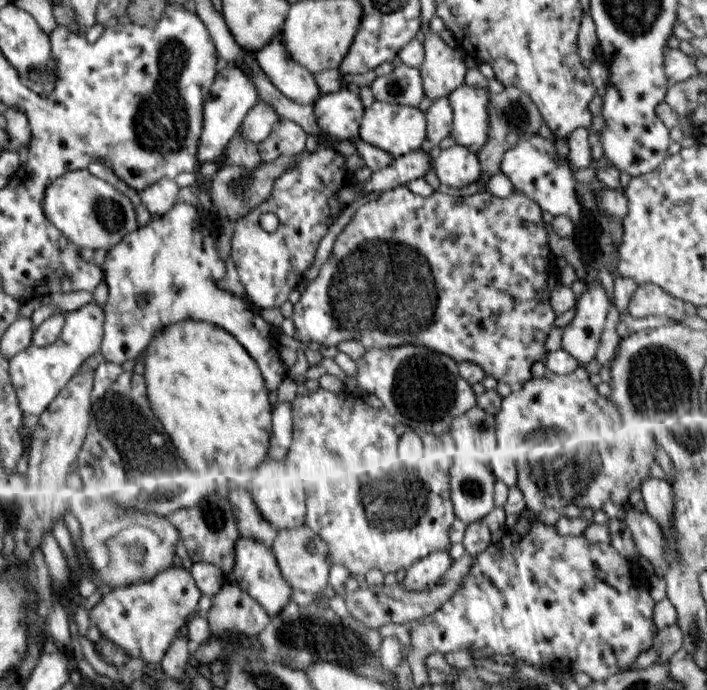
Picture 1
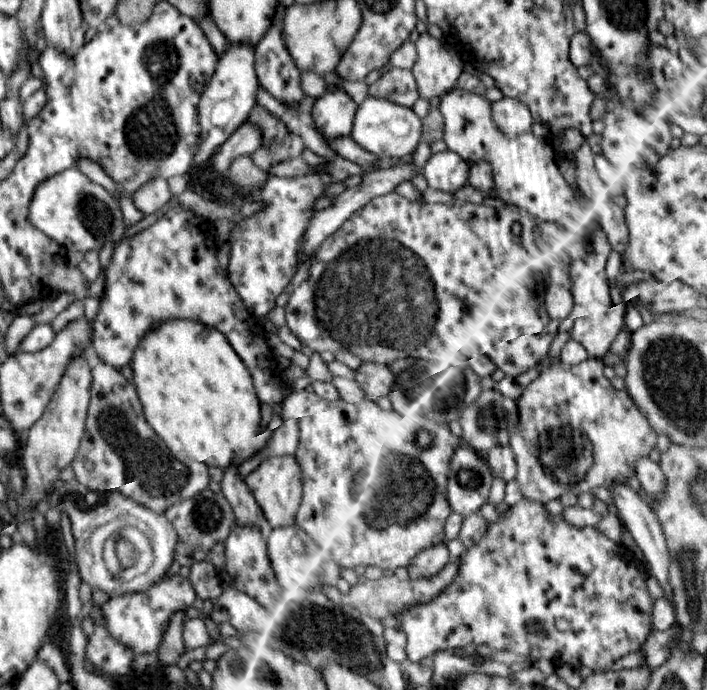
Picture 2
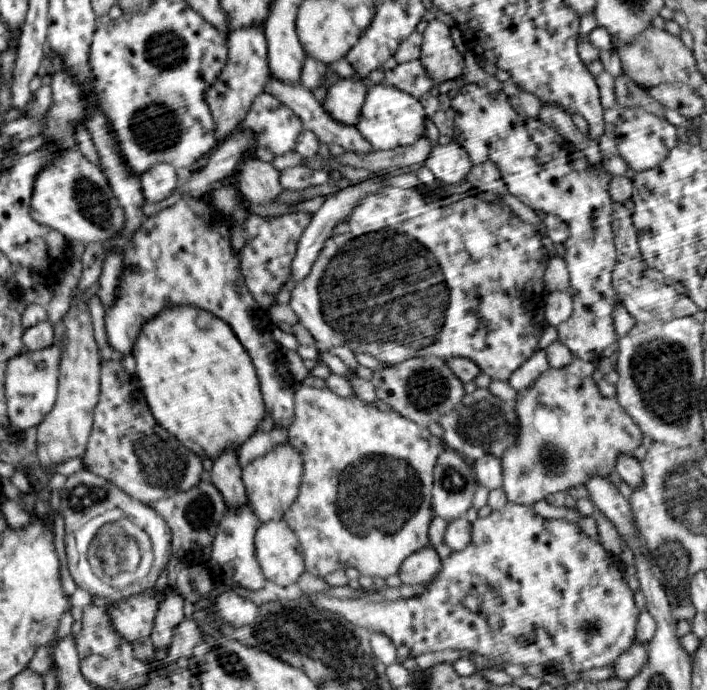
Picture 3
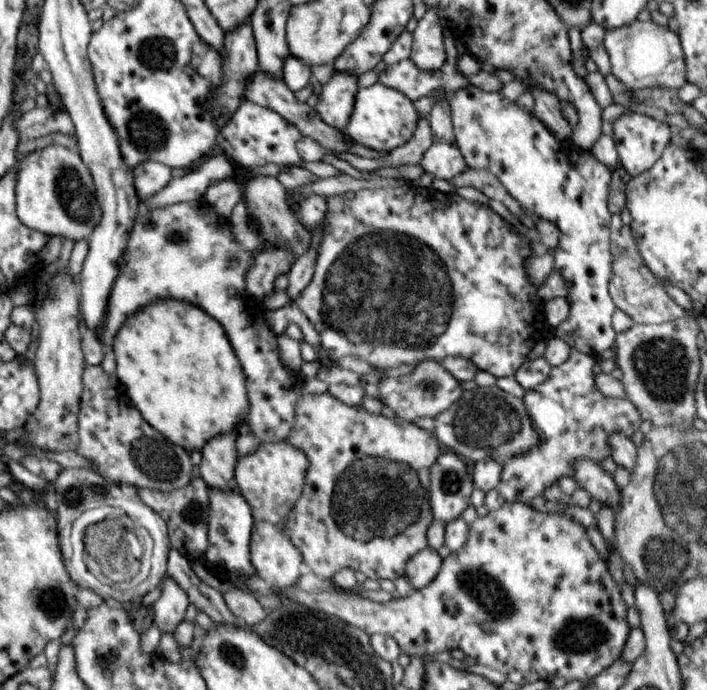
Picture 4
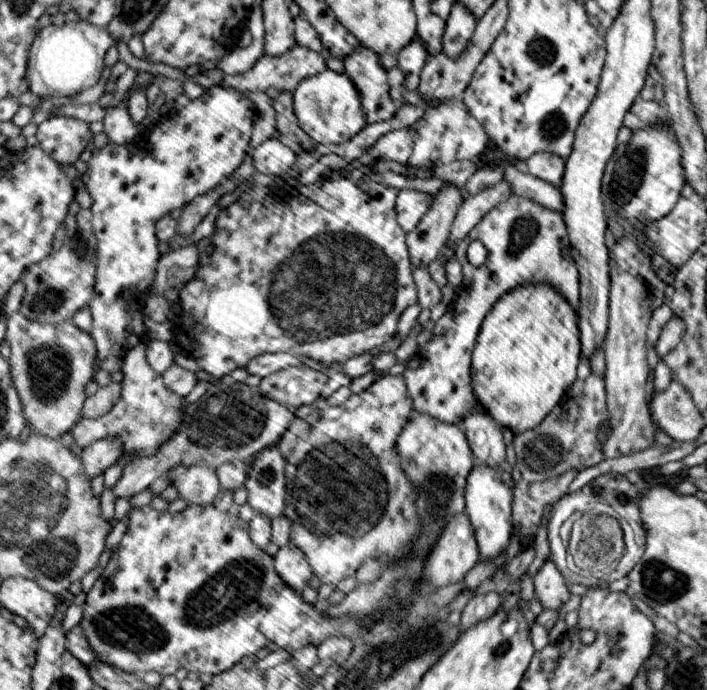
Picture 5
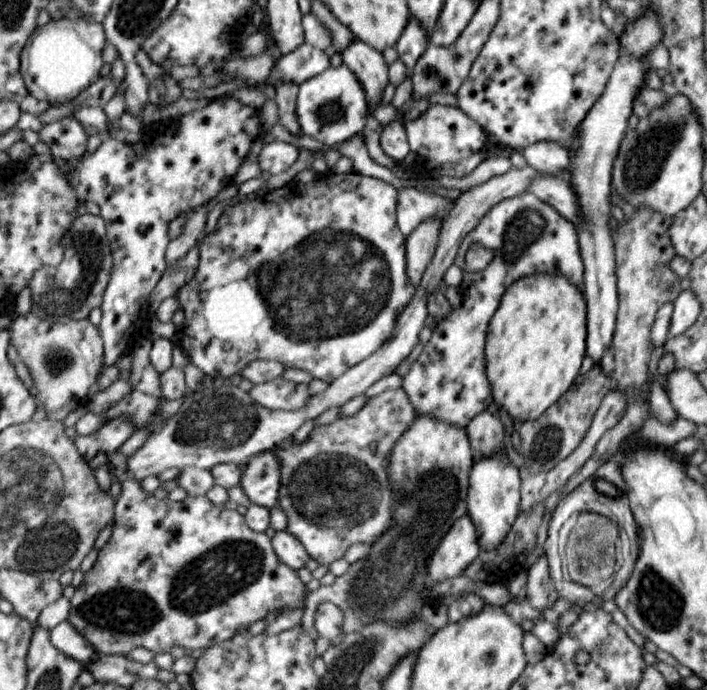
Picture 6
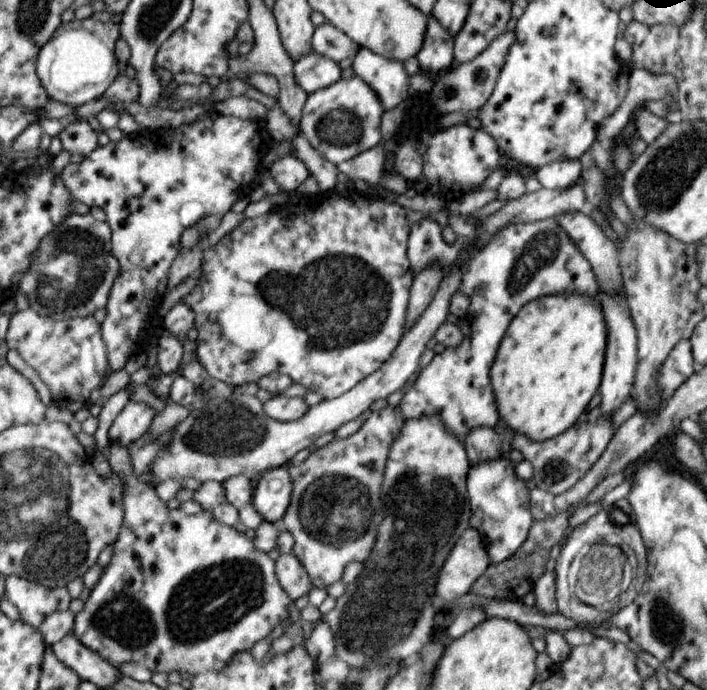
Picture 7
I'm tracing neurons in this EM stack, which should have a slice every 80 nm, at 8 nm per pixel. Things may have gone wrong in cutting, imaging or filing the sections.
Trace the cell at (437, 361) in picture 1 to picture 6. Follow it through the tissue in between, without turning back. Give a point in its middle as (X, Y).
(277, 395)

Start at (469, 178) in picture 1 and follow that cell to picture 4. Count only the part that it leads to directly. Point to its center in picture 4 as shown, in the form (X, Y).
(445, 160)

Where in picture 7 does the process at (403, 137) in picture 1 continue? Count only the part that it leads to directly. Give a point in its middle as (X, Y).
(343, 120)

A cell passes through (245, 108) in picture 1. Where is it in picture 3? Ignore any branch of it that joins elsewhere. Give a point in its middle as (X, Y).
(246, 75)

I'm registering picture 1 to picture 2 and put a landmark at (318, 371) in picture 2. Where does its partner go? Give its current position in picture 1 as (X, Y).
(322, 366)

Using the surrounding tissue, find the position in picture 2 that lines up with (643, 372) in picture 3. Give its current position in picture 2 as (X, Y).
(653, 366)

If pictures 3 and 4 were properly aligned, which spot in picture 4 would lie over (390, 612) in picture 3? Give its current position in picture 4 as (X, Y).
(394, 615)

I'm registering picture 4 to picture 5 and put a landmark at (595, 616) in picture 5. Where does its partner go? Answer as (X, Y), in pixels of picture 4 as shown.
(123, 633)

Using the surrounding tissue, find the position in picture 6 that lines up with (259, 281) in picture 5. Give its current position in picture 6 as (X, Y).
(253, 278)

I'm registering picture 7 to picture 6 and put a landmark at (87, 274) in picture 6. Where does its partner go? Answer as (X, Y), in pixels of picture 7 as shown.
(88, 276)

